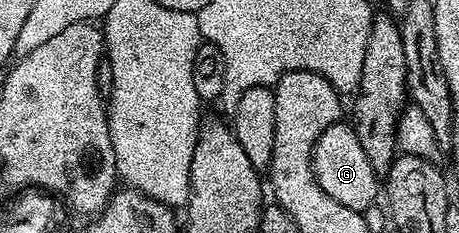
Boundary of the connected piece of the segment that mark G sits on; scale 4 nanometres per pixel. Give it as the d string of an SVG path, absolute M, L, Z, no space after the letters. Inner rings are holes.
M341 119L333 127L325 127L325 131L321 131L321 139L317 139L313 147L311 162L317 183L321 183L321 188L332 199L337 199L341 207L366 214L367 208L378 197L380 200L380 174L373 171L373 163L369 163L369 155L365 155L365 147L361 147L361 139L357 139L354 124L347 122L346 125L346 120Z

